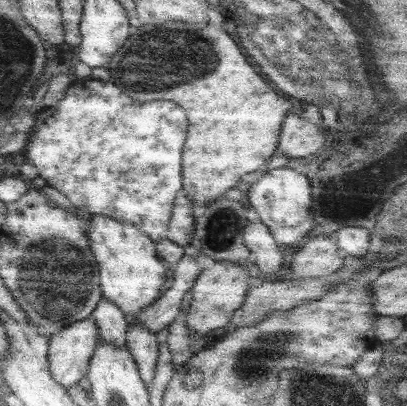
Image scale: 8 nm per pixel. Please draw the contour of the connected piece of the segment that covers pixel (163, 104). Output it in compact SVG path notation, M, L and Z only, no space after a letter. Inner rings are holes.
M74 80L64 98L34 118L36 126L24 146L26 162L34 164L46 186L58 190L74 210L118 220L138 228L154 244L166 236L176 192L180 190L180 150L184 144L184 112L168 100L138 104L110 82Z

